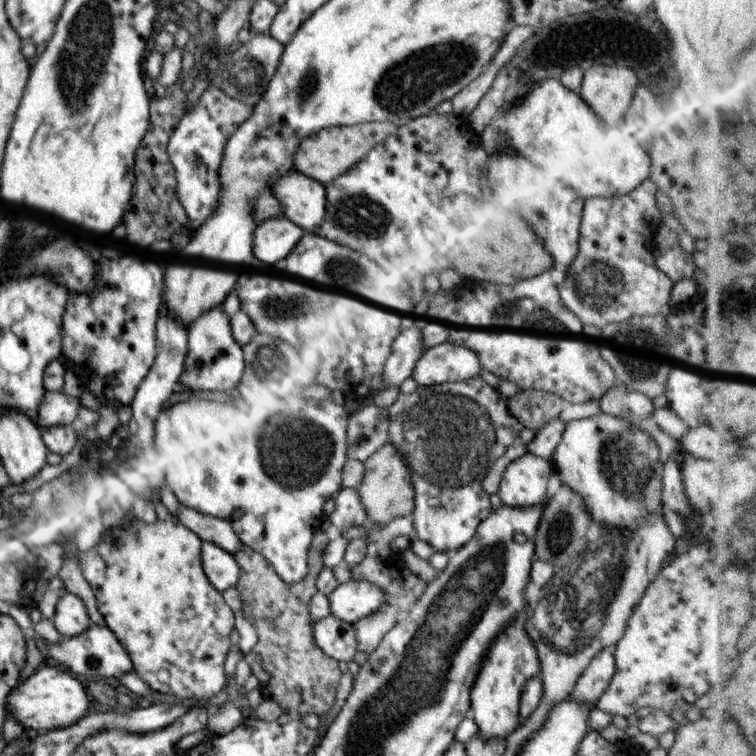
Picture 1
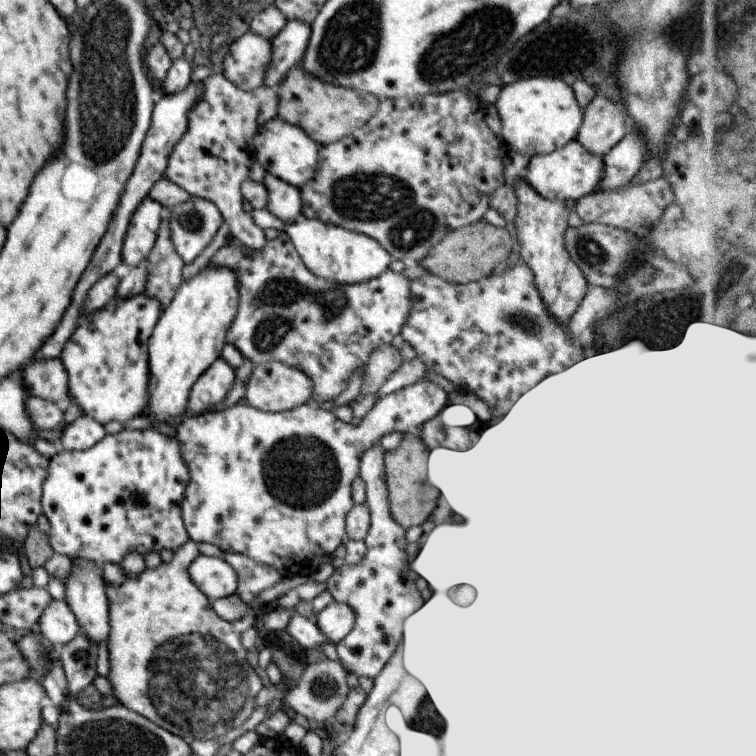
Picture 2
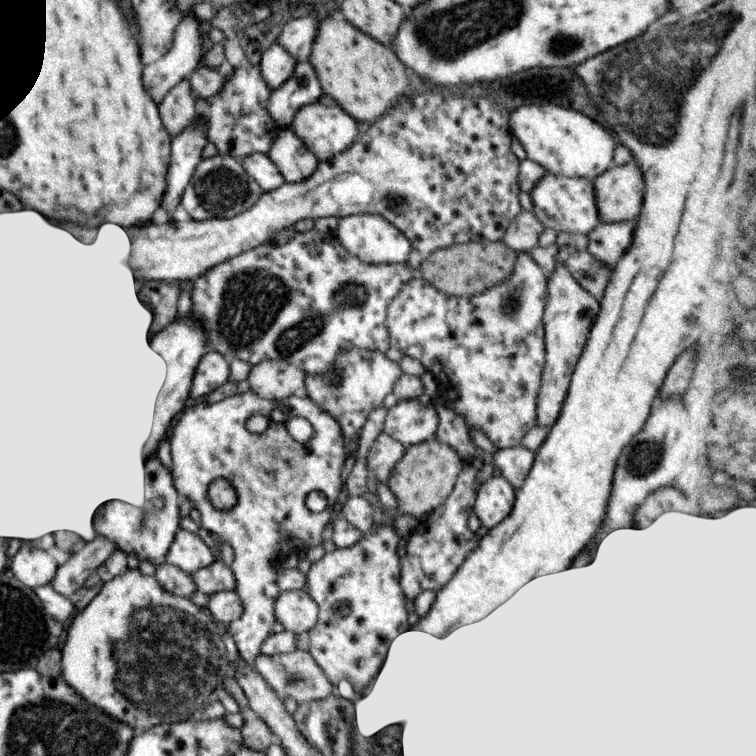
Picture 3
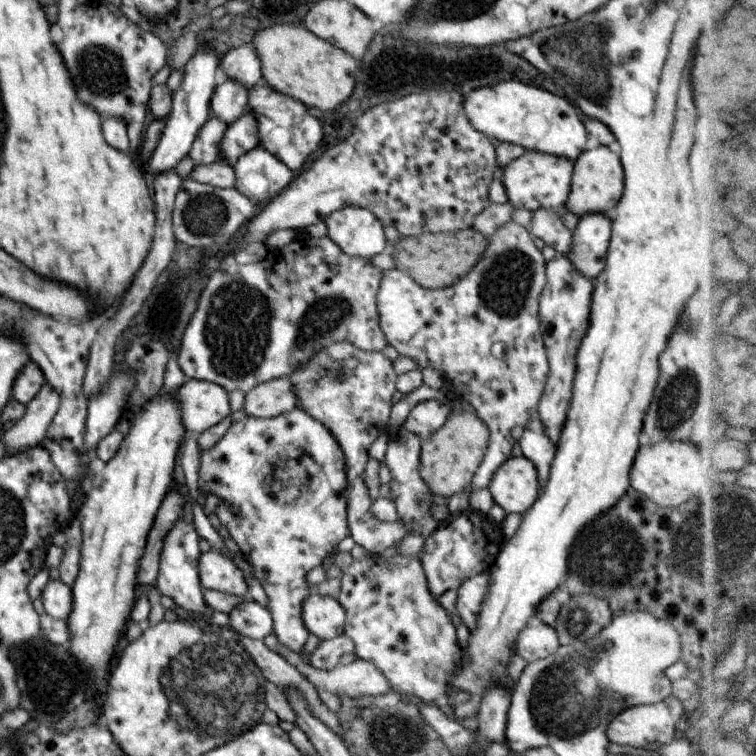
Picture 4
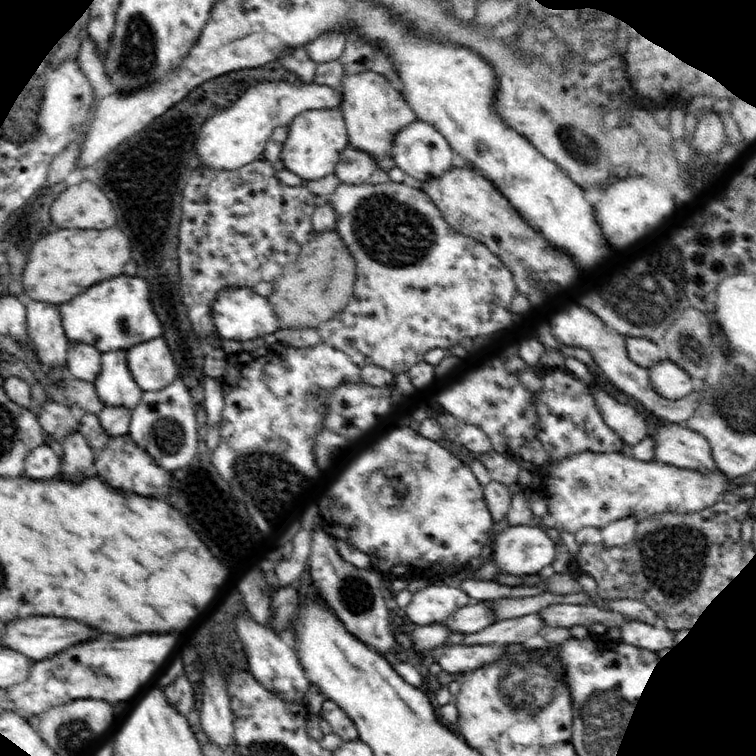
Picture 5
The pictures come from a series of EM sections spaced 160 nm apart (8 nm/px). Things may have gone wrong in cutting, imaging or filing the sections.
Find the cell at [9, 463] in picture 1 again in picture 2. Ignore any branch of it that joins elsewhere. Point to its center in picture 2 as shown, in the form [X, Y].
[8, 401]

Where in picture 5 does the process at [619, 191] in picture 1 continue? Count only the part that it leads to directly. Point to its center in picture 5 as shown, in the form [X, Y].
[316, 140]

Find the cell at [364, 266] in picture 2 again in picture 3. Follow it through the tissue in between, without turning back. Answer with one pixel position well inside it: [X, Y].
[372, 239]

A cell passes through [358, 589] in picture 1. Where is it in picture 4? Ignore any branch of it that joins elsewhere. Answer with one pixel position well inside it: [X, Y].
[323, 616]

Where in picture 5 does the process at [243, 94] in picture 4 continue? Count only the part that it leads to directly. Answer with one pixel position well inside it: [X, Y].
[84, 361]

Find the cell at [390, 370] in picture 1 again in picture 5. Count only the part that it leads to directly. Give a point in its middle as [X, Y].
[591, 489]

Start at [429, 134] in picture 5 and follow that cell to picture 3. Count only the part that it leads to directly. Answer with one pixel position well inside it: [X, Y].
[608, 243]

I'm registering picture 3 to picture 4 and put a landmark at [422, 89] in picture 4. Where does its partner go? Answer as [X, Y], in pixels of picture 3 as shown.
[461, 98]

